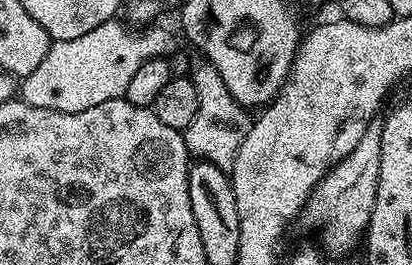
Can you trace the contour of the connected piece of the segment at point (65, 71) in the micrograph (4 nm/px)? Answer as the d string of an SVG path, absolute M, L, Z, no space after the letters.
M113 19L102 23L102 27L94 27L94 31L78 35L78 39L53 41L46 51L46 59L19 82L19 96L30 107L63 113L86 111L86 107L98 107L98 103L123 97L138 67L150 59L168 55L176 45L176 37L168 29L152 29L156 27L145 28L148 29L145 33L135 33L121 21Z

